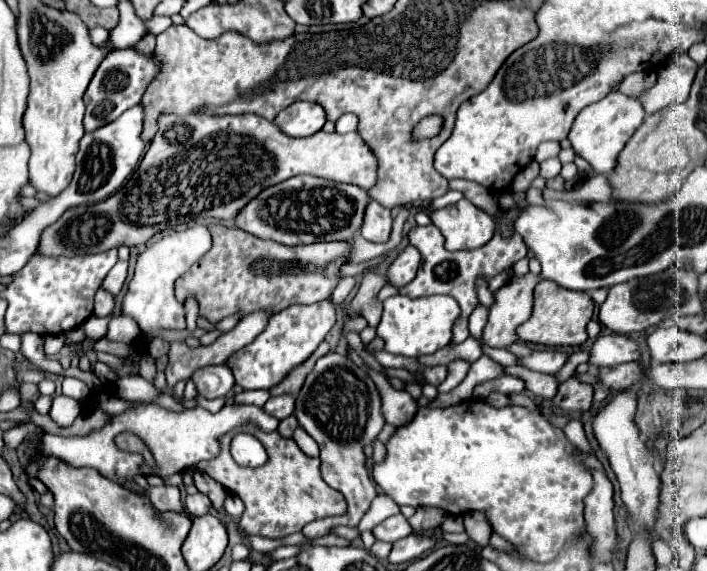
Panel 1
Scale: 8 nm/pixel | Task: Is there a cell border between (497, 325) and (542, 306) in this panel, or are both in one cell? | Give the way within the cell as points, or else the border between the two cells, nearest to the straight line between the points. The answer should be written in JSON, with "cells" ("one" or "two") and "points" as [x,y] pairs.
{"cells":"two","points":[[519,341],[517,327],[531,318],[534,288],[539,283],[540,278]]}

